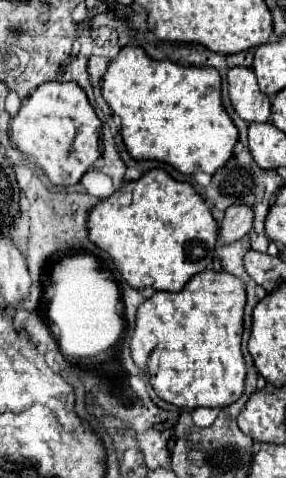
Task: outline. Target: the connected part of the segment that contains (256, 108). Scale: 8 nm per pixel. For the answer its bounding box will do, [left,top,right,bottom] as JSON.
[228,67,270,123]

